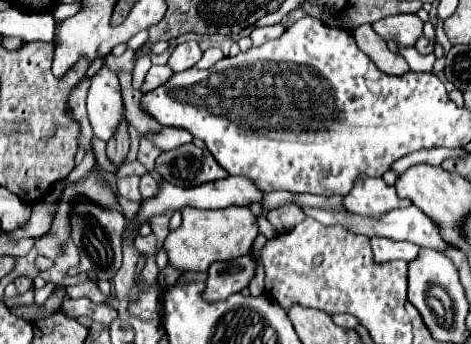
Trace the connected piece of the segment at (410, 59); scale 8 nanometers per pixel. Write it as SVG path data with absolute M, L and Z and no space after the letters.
M403 47L403 49L399 49L399 55L409 63L411 71L421 71L421 73L433 71L433 63L435 63L435 55L433 53L423 57L413 47Z

